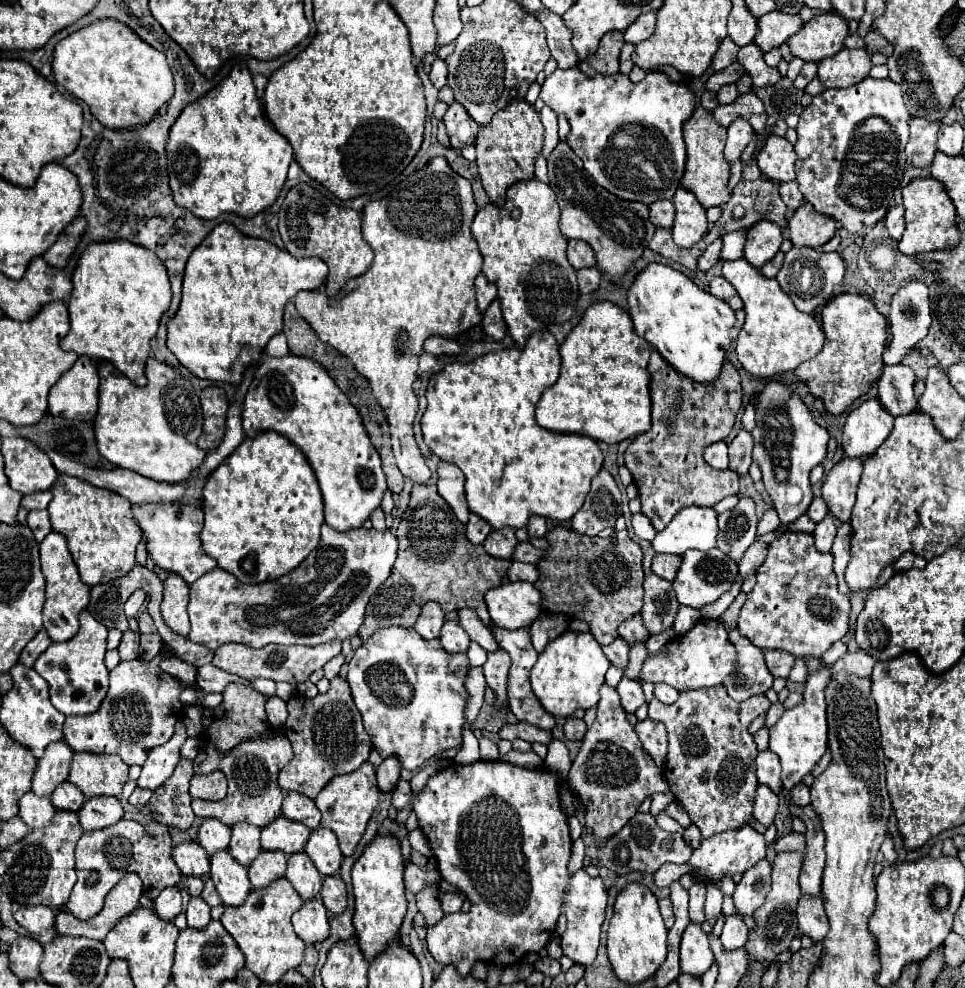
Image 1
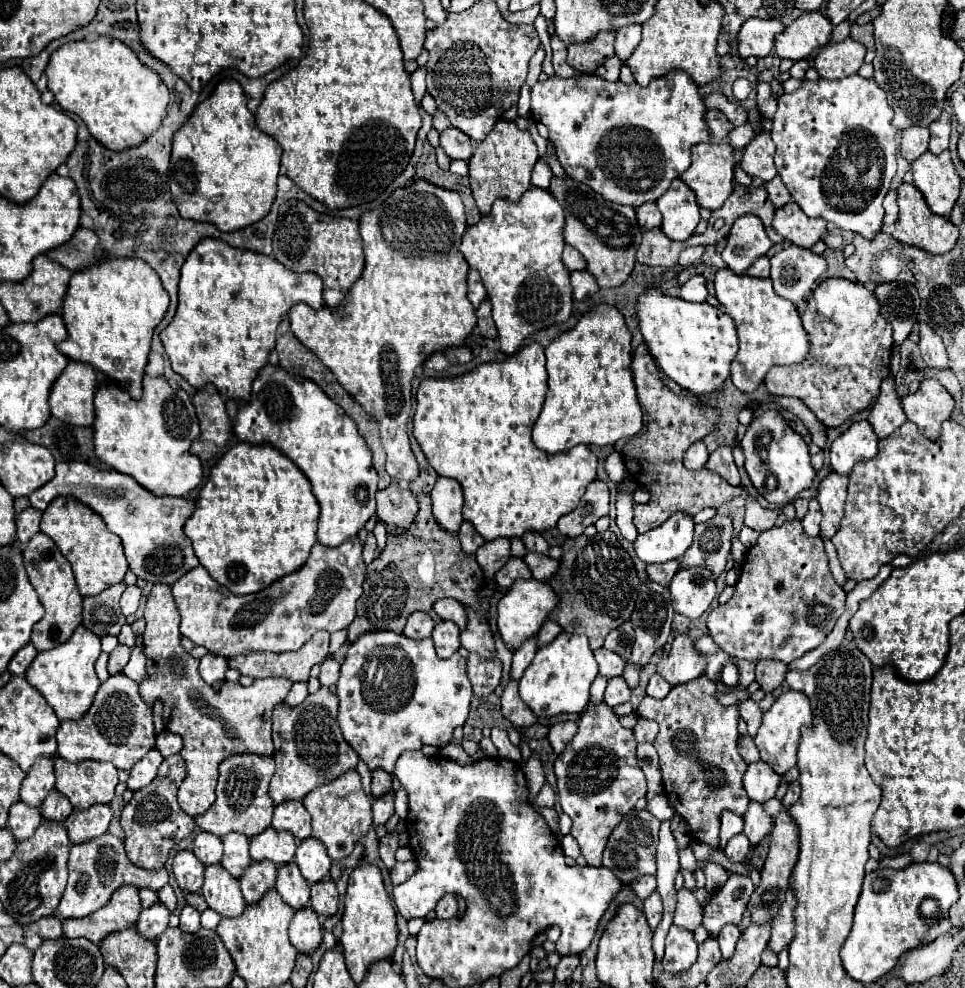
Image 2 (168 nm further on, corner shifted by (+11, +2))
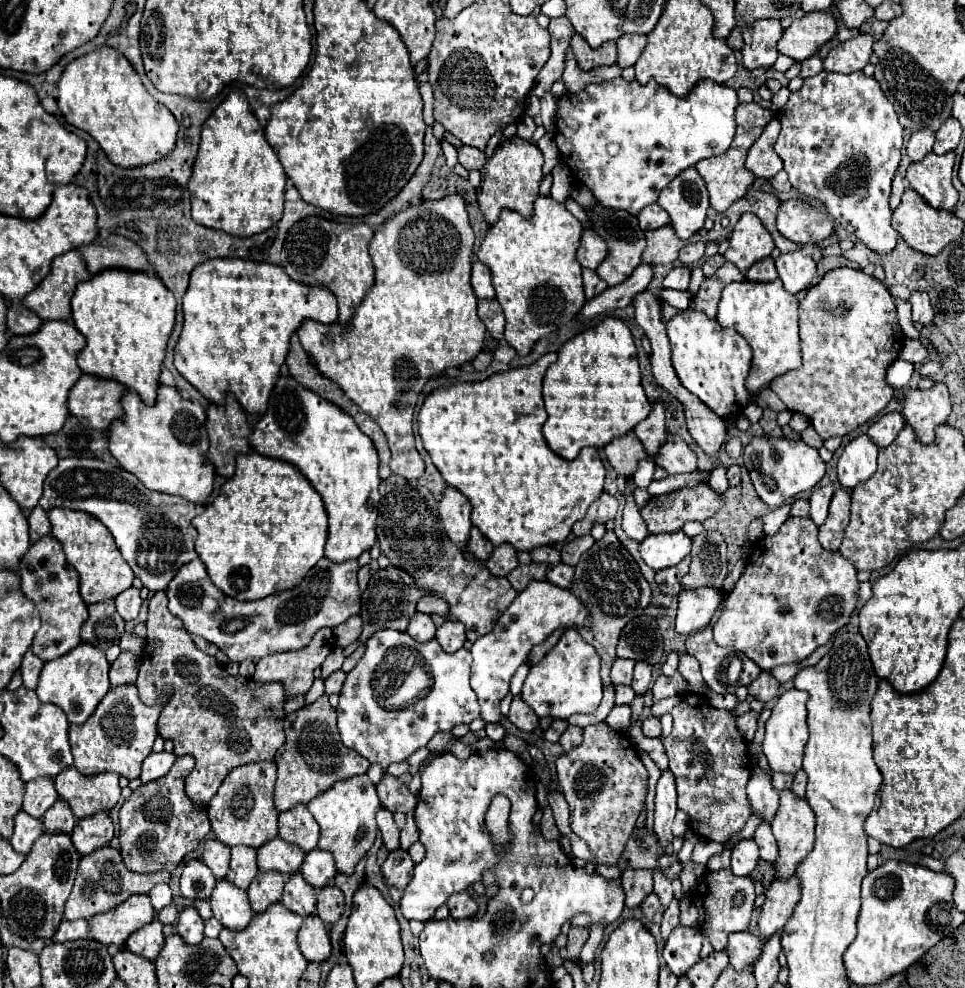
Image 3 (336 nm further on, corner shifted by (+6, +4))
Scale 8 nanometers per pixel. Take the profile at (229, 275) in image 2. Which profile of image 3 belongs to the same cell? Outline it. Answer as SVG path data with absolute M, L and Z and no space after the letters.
M240 258L208 260L194 268L184 294L184 330L176 346L174 366L212 404L224 404L226 394L232 392L246 412L262 416L266 412L270 392L280 378L280 366L288 356L290 336L304 320L316 320L322 324L338 322L334 294L320 286L292 282L282 266Z

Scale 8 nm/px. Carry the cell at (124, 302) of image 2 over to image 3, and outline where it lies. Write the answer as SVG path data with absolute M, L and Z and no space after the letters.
M104 270L92 276L88 282L78 284L72 296L72 320L74 326L84 334L86 348L78 354L78 366L84 374L118 380L126 388L138 392L146 406L154 406L156 390L160 386L160 370L166 356L166 346L176 324L176 298L158 276L128 270Z

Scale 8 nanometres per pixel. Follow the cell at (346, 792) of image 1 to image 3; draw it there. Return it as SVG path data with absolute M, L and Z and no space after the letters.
M366 774L348 778L346 782L336 782L330 790L318 794L318 798L308 802L310 814L320 824L318 848L328 850L334 856L338 872L346 876L354 874L356 864L372 848L376 834L378 834L378 826L374 820L378 808L380 808L380 800L376 794L376 786L370 782Z

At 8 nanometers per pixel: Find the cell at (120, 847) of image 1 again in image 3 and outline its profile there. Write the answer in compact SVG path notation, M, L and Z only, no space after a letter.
M102 848L96 850L90 856L80 858L80 866L78 866L78 874L76 874L76 884L72 888L72 894L66 902L66 912L64 916L68 920L90 920L96 914L104 914L108 910L112 910L114 906L126 902L132 894L148 894L152 890L152 886L160 884L160 882L170 882L170 874L168 872L154 872L154 874L136 874L130 872L120 856L120 850L116 848Z

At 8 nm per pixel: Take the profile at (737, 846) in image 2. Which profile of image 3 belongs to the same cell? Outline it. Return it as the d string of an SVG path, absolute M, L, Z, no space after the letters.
M742 840L732 848L732 872L736 876L750 876L758 864L758 846L754 840Z

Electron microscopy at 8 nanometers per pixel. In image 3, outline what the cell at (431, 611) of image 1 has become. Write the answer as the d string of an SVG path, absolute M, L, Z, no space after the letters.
M416 612L414 618L410 620L406 632L408 632L414 640L418 640L418 642L428 642L428 640L434 638L434 634L436 634L436 626L434 626L434 622L430 620L428 614L420 614L420 612Z

